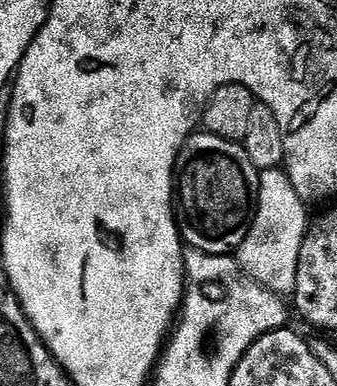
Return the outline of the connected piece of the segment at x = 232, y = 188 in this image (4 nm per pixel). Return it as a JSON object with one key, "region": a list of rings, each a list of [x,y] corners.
{"region":[[[205,130],[195,131],[193,136],[189,136],[178,151],[176,165],[176,219],[183,241],[190,248],[200,250],[204,254],[225,256],[237,253],[254,218],[258,198],[258,176],[258,169],[252,166],[252,162],[248,162],[248,154],[243,150],[241,143],[216,138],[216,134]]]}

